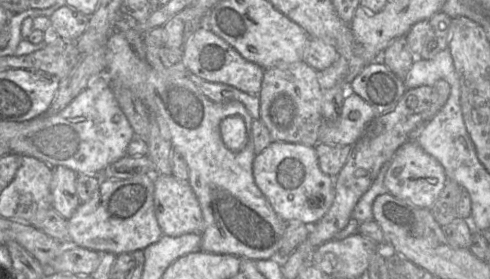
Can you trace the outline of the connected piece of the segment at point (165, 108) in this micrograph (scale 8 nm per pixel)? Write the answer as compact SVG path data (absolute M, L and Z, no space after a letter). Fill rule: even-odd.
M112 31L106 42L106 76L129 88L153 114L162 136L180 152L188 166L188 183L194 191L203 216L201 250L231 254L252 261L277 258L286 223L276 214L258 188L253 176L256 157L253 144L253 118L239 101L216 103L208 99L186 73L161 72L139 59L125 36ZM231 116L244 120L248 142L239 152L228 149L221 137L220 123Z

